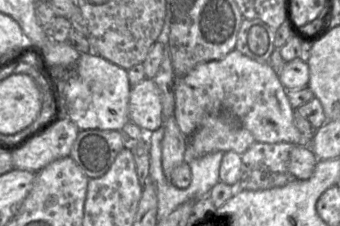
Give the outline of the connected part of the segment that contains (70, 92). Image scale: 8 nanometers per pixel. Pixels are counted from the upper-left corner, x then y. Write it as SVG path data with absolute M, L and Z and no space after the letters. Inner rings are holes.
M80 53L78 60L63 79L66 101L66 113L63 112L63 116L67 116L80 130L120 131L130 121L131 85L127 71L96 53Z

